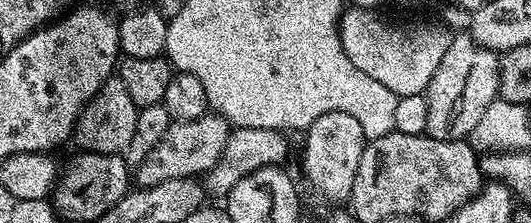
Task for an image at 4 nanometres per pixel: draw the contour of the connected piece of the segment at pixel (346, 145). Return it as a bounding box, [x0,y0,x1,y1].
[301,112,367,201]

